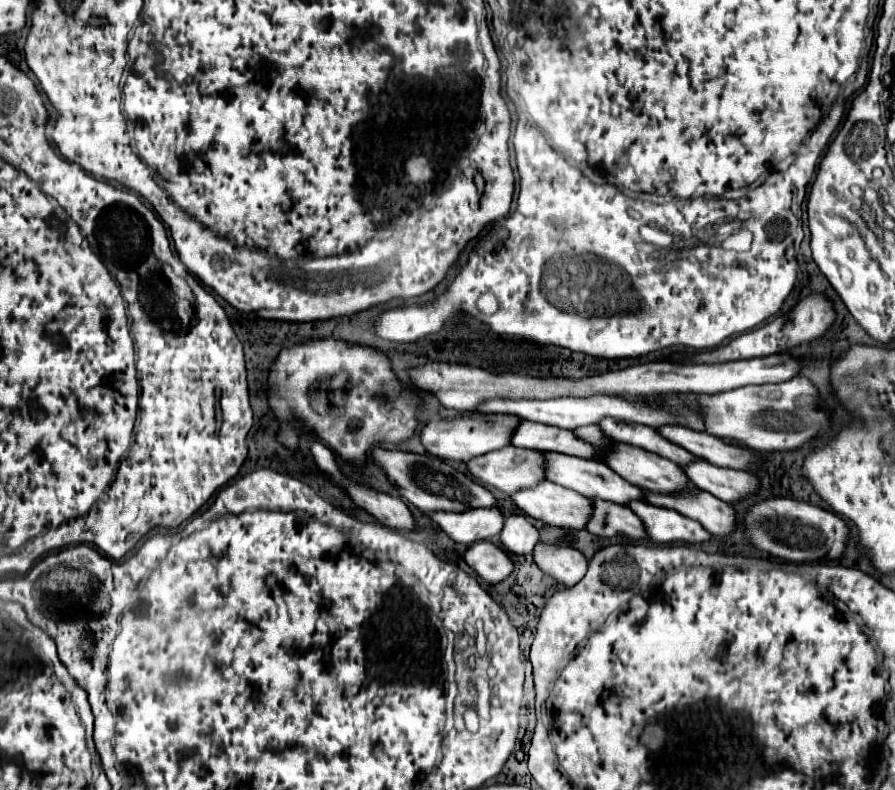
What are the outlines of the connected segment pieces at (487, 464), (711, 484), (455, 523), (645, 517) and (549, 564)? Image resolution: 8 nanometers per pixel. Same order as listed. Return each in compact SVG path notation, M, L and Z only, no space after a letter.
M507 445L499 451L465 461L465 467L477 483L511 495L513 491L533 487L533 483L543 479L541 459L537 459L537 455L541 453Z
M705 459L689 461L681 469L695 487L727 503L739 501L757 491L757 479L753 479L753 475L749 475L747 471L717 467Z
M469 509L463 513L453 511L423 511L433 523L437 523L453 541L469 545L481 539L491 539L501 531L503 515L499 509Z
M631 501L627 507L641 519L645 533L653 543L701 543L711 537L701 523L687 519L673 509L655 507L645 501Z
M541 541L533 549L533 561L545 575L551 575L567 587L581 581L587 571L587 559L577 549Z

